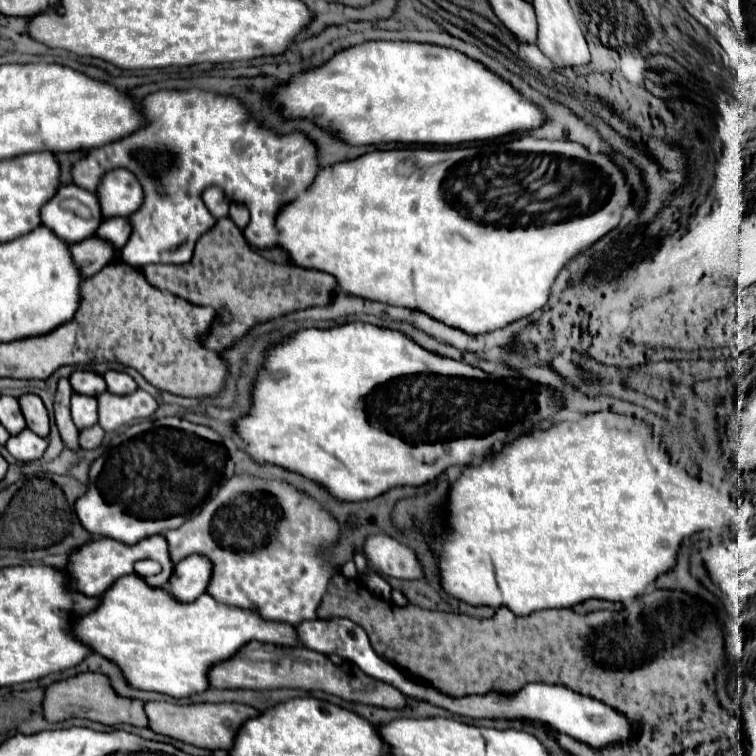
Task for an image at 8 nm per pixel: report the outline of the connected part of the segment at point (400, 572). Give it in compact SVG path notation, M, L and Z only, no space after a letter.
M376 534L366 540L364 546L370 568L384 572L386 576L400 579L419 579L424 576L420 560L416 560L416 552L408 550L398 540Z

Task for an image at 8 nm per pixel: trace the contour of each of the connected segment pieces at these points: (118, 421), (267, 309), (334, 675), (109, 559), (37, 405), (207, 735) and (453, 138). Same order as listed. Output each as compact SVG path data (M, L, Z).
M136 390L128 396L104 392L98 396L98 424L104 432L114 432L132 420L150 418L156 408L156 400L144 390Z
M220 218L206 234L196 242L196 256L180 266L152 264L142 268L152 286L168 290L192 304L212 306L216 310L216 322L206 338L206 346L224 352L248 334L258 322L268 322L284 314L306 310L312 306L328 306L332 292L338 288L334 276L318 270L274 264L256 254L244 234L230 218Z
M250 642L248 646L240 648L240 652L234 658L230 658L228 662L216 664L210 670L208 678L210 678L212 688L250 688L250 690L300 688L300 690L308 690L308 692L322 690L328 694L336 694L348 702L352 700L352 702L364 702L364 704L372 704L372 706L380 706L380 708L396 708L396 710L406 708L408 700L410 700L406 694L400 694L396 690L396 686L380 682L376 678L370 678L356 664L342 662L338 666L328 656L308 650L304 646L284 648L284 646L274 646L274 644Z
M156 534L152 538L144 538L140 540L138 544L124 544L124 542L116 542L112 538L104 538L104 536L98 536L94 538L92 542L80 546L72 556L70 556L70 564L66 566L68 574L72 574L72 586L78 590L78 592L84 592L86 596L102 596L120 576L126 576L126 574L134 574L134 562L138 560L158 560L162 564L162 572L156 574L156 576L150 576L146 578L146 582L150 586L166 586L168 584L168 578L172 576L172 570L174 570L174 562L168 554L168 542L162 534Z
M24 394L18 398L22 414L26 418L26 426L36 432L38 436L46 438L50 434L50 418L48 418L48 410L42 402L40 396L36 394Z
M146 702L146 714L150 718L150 728L158 734L164 736L172 736L176 740L200 746L200 748L208 748L208 750L230 750L234 746L236 734L240 730L240 726L250 720L260 716L260 712L252 706L246 704L186 704L186 706L178 706L178 704L170 704L170 702Z
M376 40L376 42L364 42L364 44L358 44L358 46L352 46L348 50L338 52L332 60L328 60L320 68L308 70L300 78L292 78L284 86L280 86L274 92L272 100L282 108L284 116L288 116L288 118L310 118L316 124L320 124L320 126L332 130L334 134L338 134L348 144L386 144L386 142L412 144L412 142L416 142L416 144L444 144L444 146L452 146L452 144L474 142L474 140L496 140L496 138L502 138L502 136L514 134L514 132L526 134L526 132L532 132L532 130L536 130L536 128L540 128L540 126L544 126L548 122L548 116L546 116L546 112L542 108L538 108L534 102L530 102L524 94L520 94L518 88L508 84L500 74L492 72L482 62L478 62L478 60L474 60L474 58L454 50L454 48L446 48L446 46L438 46L438 44L420 44L420 42L386 42L386 40Z

